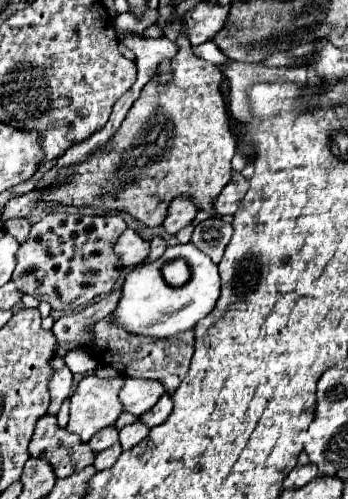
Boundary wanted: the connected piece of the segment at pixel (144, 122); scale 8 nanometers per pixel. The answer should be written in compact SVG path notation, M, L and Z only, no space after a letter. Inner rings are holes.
M184 32L176 38L176 44L178 54L170 60L172 80L162 84L158 76L152 76L114 134L110 150L98 150L90 162L62 170L54 180L58 188L44 200L94 206L108 212L124 210L146 226L158 226L166 218L170 200L188 194L200 210L216 214L212 200L230 182L230 160L236 154L236 140L220 92L222 70L198 58ZM66 176L72 176L72 180L64 182Z

